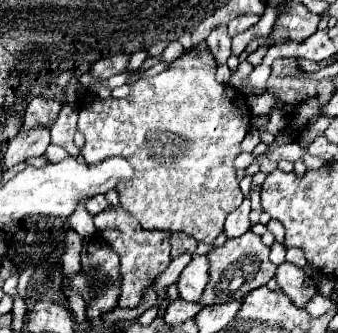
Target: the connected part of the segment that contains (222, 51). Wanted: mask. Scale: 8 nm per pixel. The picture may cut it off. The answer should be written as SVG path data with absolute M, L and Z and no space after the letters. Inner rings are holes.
M226 24L216 26L210 32L210 36L206 38L206 44L208 44L208 48L210 48L210 52L212 52L212 56L216 58L218 64L224 64L230 56L230 36L228 36L226 28L228 28Z

